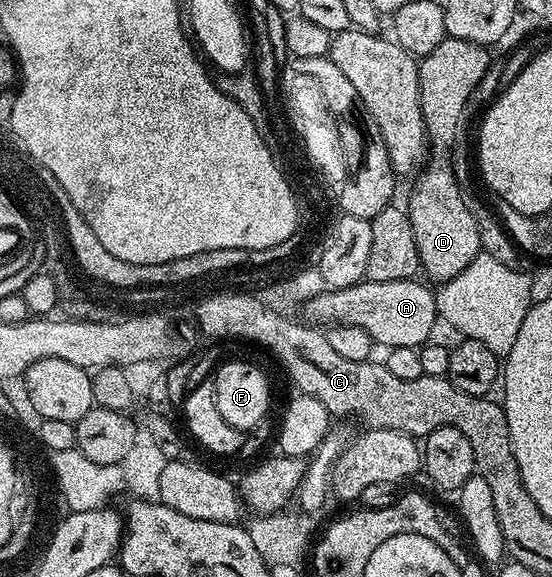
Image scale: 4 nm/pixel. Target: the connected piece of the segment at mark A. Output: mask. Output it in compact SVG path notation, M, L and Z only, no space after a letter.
M364 280L358 285L343 287L326 291L315 297L311 303L313 312L318 316L331 317L338 325L354 325L363 327L363 331L369 333L369 338L373 340L374 346L381 347L385 345L386 350L395 347L411 347L416 349L429 341L431 329L438 319L437 298L434 290L428 284L420 285L420 280L396 281L395 283L379 283L378 281Z

